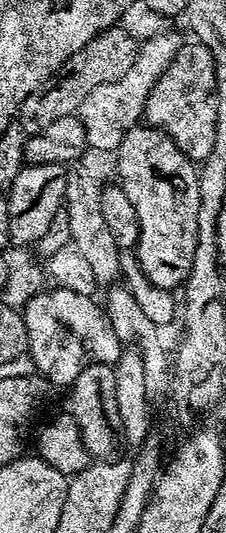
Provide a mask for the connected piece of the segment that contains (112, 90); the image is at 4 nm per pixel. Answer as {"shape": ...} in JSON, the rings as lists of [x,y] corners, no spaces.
{"shape":[[[163,31],[145,40],[139,46],[134,67],[130,67],[130,71],[126,71],[126,75],[122,75],[122,79],[114,79],[114,83],[102,83],[102,87],[94,87],[94,91],[90,91],[90,95],[86,95],[86,99],[82,99],[78,110],[78,118],[80,117],[80,125],[84,128],[85,138],[83,137],[83,140],[86,142],[86,145],[86,140],[88,140],[90,148],[97,149],[100,153],[111,154],[120,146],[125,135],[132,129],[137,128],[138,122],[143,118],[146,99],[154,87],[156,78],[163,75],[166,67],[174,59],[174,55],[180,50],[182,38],[178,34],[170,32]]]}

